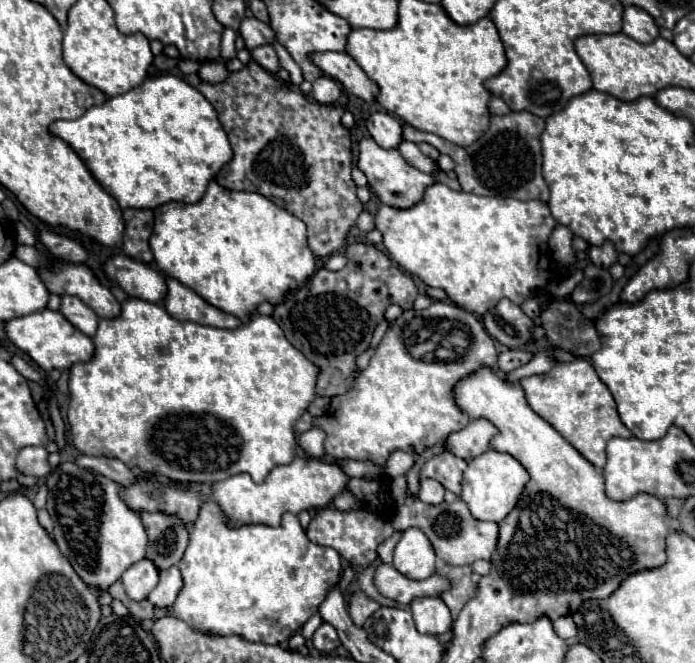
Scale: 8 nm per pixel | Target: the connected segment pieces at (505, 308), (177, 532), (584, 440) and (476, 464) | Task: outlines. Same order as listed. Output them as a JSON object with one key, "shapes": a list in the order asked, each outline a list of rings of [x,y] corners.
{"shapes":[[[[506,298],[482,316],[482,324],[492,338],[508,348],[520,348],[532,340],[534,322],[520,310],[520,306]]],[[[140,512],[142,524],[148,534],[146,558],[160,570],[178,564],[188,544],[188,526],[172,514],[164,512]]],[[[586,360],[560,362],[550,372],[520,380],[530,408],[550,422],[588,462],[598,468],[606,464],[606,444],[610,438],[632,438],[632,432],[622,424],[616,402],[608,386],[600,380],[594,366]]],[[[488,450],[468,462],[468,468],[464,470],[460,498],[468,504],[474,518],[500,522],[500,520],[504,520],[504,516],[508,516],[508,512],[512,512],[512,508],[516,506],[516,500],[520,498],[528,480],[530,480],[528,472],[516,458],[512,458],[510,454],[504,454],[504,452]]]]}

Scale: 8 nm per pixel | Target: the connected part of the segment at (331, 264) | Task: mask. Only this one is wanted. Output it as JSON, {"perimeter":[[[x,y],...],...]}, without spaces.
{"perimeter":[[[335,253],[328,257],[324,267],[332,271],[338,271],[344,268],[346,263],[347,259],[344,254]]]}

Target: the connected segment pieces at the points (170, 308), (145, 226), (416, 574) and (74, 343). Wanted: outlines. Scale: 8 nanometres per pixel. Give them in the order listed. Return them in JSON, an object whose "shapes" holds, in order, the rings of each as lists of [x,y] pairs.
{"shapes":[[[[166,276],[166,286],[168,286],[168,292],[162,304],[166,312],[174,316],[176,320],[192,320],[198,324],[214,326],[214,328],[236,328],[246,322],[246,320],[240,320],[236,316],[230,316],[214,308],[204,298],[200,298],[196,292],[192,292],[188,286],[180,284],[176,278]]],[[[128,208],[124,210],[124,222],[126,222],[126,232],[124,232],[122,252],[138,262],[152,264],[154,256],[148,244],[152,236],[152,224],[154,224],[152,210]]],[[[420,528],[402,532],[394,548],[394,568],[412,580],[424,580],[436,572],[436,554]]],[[[44,310],[6,322],[6,334],[14,346],[24,350],[42,370],[68,370],[72,364],[92,360],[92,338],[84,336],[76,326],[72,326],[60,312]]]]}

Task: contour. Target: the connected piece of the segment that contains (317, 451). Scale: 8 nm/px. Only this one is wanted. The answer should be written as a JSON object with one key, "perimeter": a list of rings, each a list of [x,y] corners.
{"perimeter":[[[310,428],[308,432],[302,432],[298,436],[298,444],[310,454],[310,456],[316,456],[316,458],[322,458],[324,454],[324,448],[322,448],[322,428]]]}

